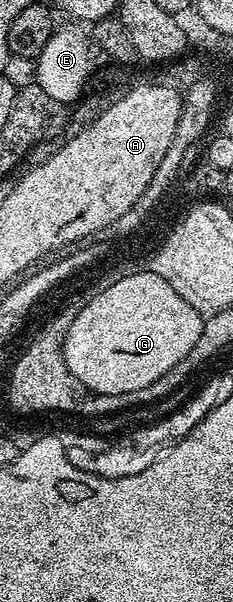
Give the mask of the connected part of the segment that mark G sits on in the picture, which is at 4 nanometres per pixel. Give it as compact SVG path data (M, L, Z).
M151 271L131 274L101 290L76 314L63 343L63 360L74 377L90 391L100 395L128 394L150 386L156 378L168 374L176 362L184 359L188 350L196 346L203 323L203 313L188 306L188 302L184 302L164 278Z

